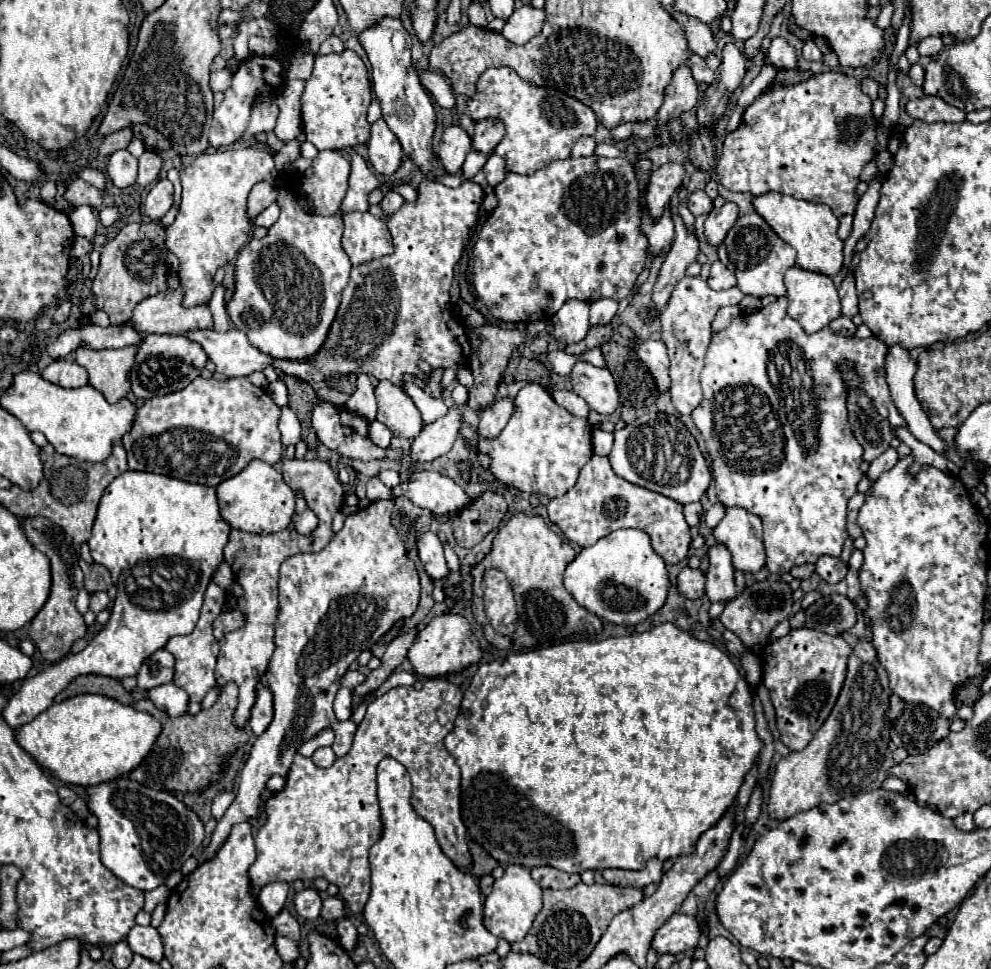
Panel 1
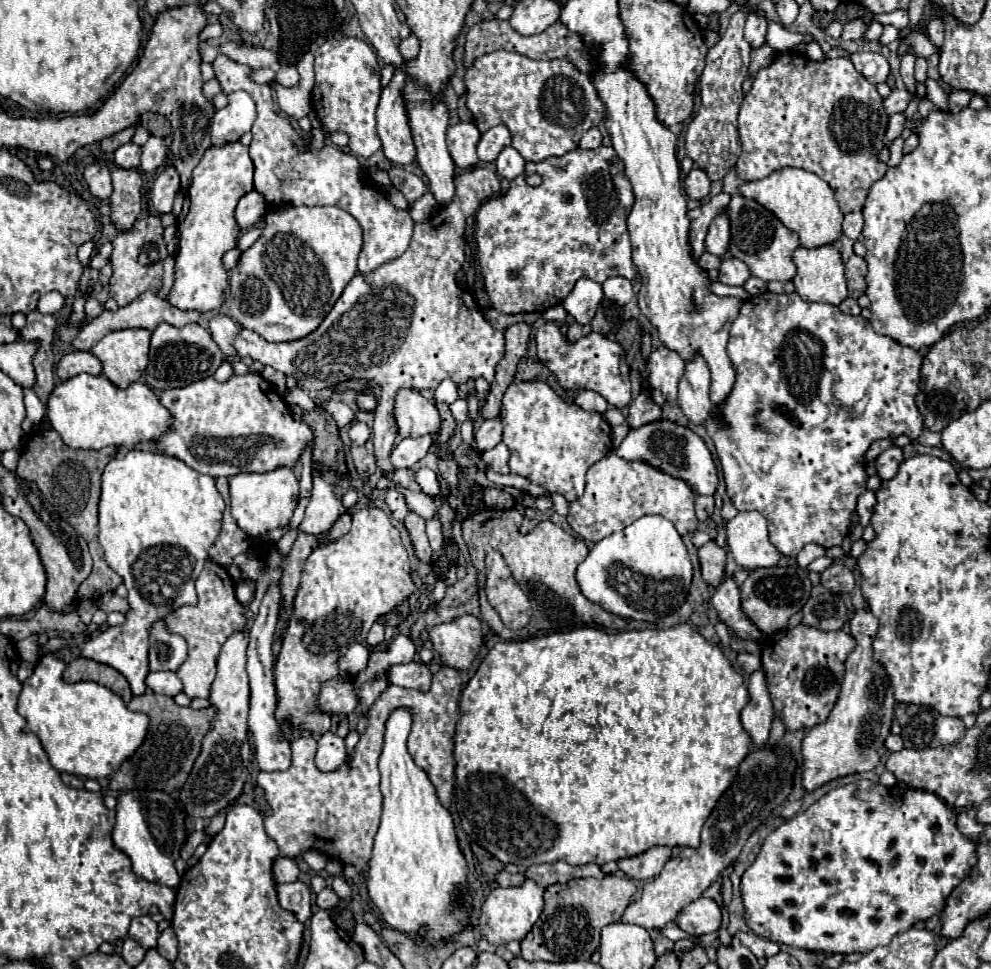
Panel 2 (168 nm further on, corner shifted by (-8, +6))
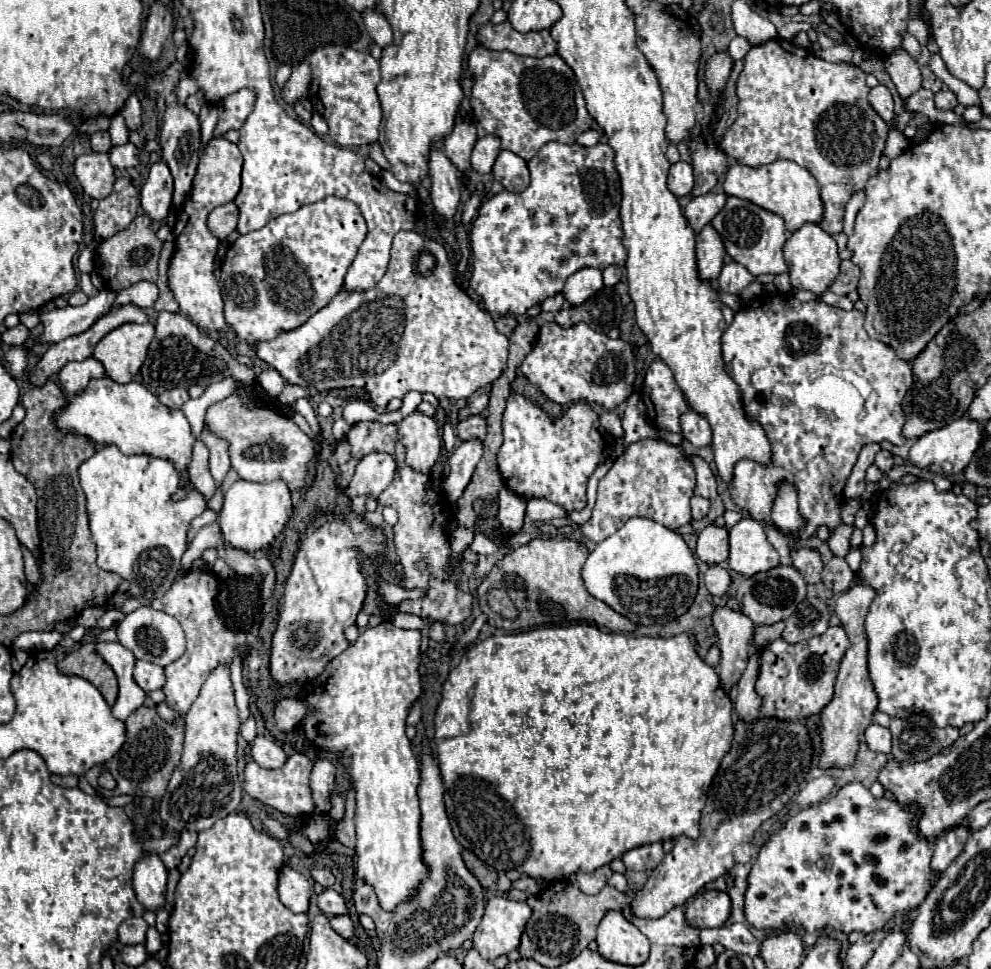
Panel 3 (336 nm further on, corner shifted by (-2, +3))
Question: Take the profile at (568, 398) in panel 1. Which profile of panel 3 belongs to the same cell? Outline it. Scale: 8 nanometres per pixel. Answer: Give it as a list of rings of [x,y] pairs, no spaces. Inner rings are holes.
[[[602,410],[602,414],[600,414],[600,424],[612,434],[612,436],[622,436],[624,432],[622,432],[622,426],[620,426],[620,418],[614,414],[614,412],[610,412],[610,410]]]

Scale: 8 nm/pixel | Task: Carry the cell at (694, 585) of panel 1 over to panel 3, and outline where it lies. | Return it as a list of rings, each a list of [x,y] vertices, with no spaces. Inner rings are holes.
[[[714,524],[706,526],[698,534],[696,556],[698,556],[698,560],[706,562],[708,566],[722,564],[728,558],[728,530],[716,528]]]

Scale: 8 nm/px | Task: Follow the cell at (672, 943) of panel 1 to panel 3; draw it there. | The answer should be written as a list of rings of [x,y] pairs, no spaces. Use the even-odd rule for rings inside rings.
[[[706,890],[694,896],[692,902],[684,906],[686,922],[698,930],[718,928],[726,922],[730,914],[730,898],[726,892]]]

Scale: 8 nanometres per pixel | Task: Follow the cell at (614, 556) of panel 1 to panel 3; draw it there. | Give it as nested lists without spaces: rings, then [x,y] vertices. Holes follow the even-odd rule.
[[[630,518],[616,534],[596,544],[582,566],[586,590],[634,624],[666,624],[682,616],[698,590],[696,560],[678,532],[648,520]]]

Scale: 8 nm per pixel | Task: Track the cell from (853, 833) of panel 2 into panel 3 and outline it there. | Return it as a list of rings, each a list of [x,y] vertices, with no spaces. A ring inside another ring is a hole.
[[[860,782],[846,784],[836,796],[790,816],[760,848],[756,864],[748,874],[744,896],[746,920],[756,930],[872,934],[884,928],[894,914],[904,914],[926,900],[940,878],[930,866],[932,852],[932,838],[916,834],[916,812],[912,808],[898,800],[874,798]]]

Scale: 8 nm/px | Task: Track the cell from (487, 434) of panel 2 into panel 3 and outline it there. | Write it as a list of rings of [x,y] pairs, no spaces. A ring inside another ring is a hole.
[[[466,440],[462,442],[450,456],[450,476],[444,480],[444,496],[450,502],[456,502],[464,488],[468,486],[472,472],[482,458],[484,442],[482,440]]]

